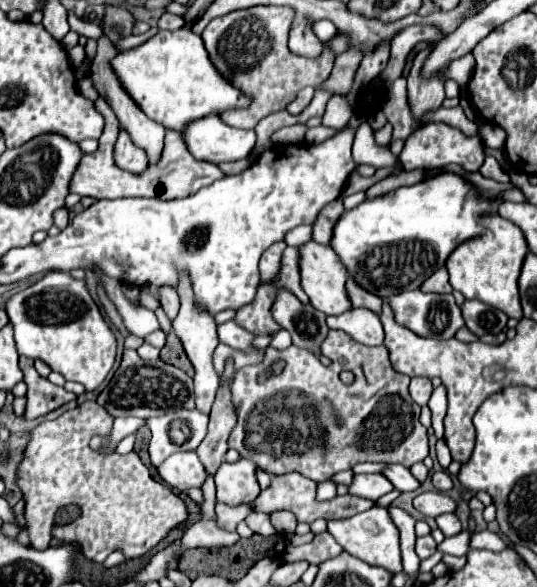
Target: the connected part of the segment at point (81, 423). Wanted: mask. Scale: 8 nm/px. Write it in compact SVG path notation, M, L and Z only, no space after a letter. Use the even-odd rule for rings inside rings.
M89 400L89 402L83 402L83 404L79 404L77 408L73 408L73 410L67 410L65 414L61 414L57 420L45 420L45 422L41 422L33 432L31 432L31 442L29 442L29 446L27 446L27 450L25 450L25 460L21 462L21 466L19 466L19 478L17 478L17 484L19 484L19 488L21 488L21 492L23 492L23 498L25 498L25 520L27 520L27 530L29 530L29 538L31 538L31 546L33 548L47 548L49 544L51 544L51 540L55 538L55 540L59 540L61 544L79 544L79 548L81 548L81 552L85 554L85 558L89 558L89 560L93 560L93 562L103 562L111 552L115 552L115 550L119 550L119 552L123 552L123 556L125 558L141 558L143 554L147 554L149 550L153 550L173 528L177 528L177 526L181 526L185 520L187 520L187 516L189 516L189 512L187 512L187 506L185 506L185 502L177 496L177 494L173 494L165 484L159 484L159 482L155 482L153 478L151 478L151 474L149 474L149 470L147 470L147 466L139 460L139 456L137 454L127 454L127 456L121 456L121 454L99 454L99 452L95 452L95 450L91 450L89 448L89 438L91 436L107 436L109 434L109 430L111 430L111 426L113 426L113 418L107 414L107 410L105 408L101 408L97 402L93 402L93 400ZM59 510L67 510L67 512L73 512L71 514L71 520L69 522L65 522L65 524L57 524L55 522L55 516L57 516L57 512Z

